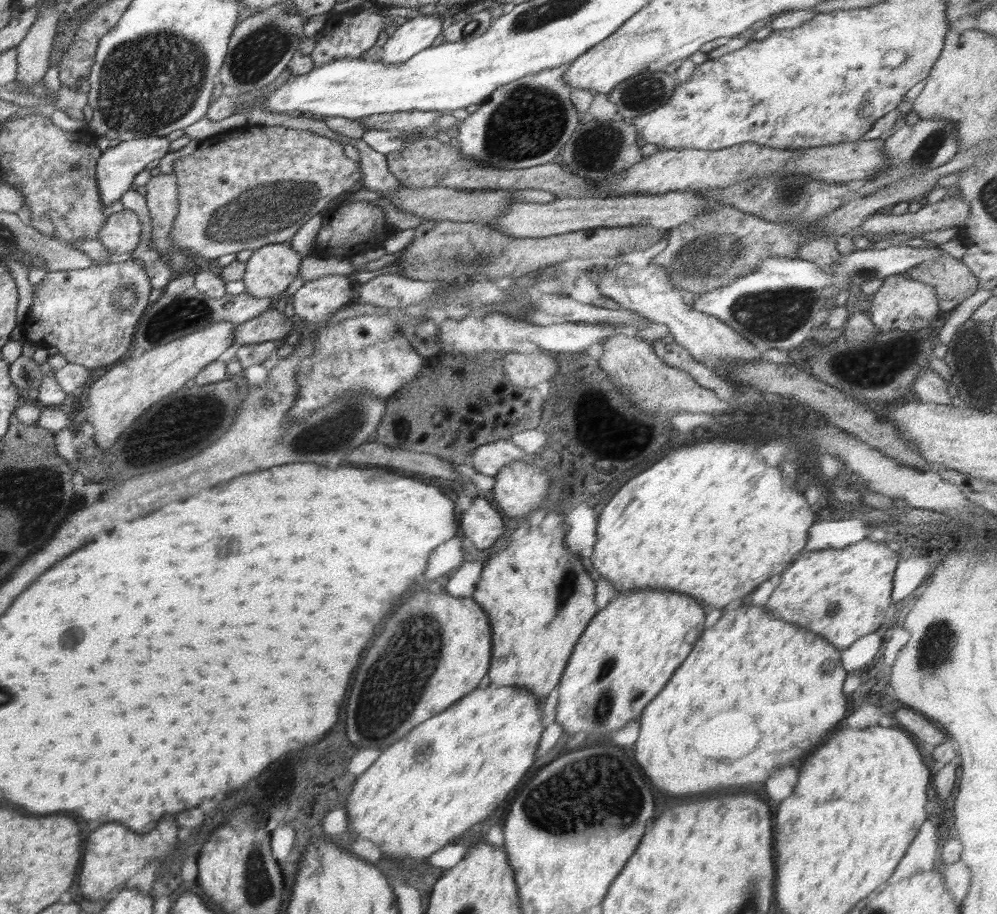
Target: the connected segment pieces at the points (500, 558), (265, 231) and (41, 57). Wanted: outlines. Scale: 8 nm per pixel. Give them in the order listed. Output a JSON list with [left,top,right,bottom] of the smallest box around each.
[[473,519,599,700],[170,125,363,263],[15,6,61,91]]

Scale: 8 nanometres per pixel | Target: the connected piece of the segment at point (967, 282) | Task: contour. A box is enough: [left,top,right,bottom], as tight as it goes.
[900,255,979,317]

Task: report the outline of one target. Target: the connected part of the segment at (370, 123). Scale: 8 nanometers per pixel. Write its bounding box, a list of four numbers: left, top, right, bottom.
[358,111,437,133]

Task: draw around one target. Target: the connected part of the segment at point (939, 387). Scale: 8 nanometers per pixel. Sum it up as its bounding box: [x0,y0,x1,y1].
[911,367,952,405]

